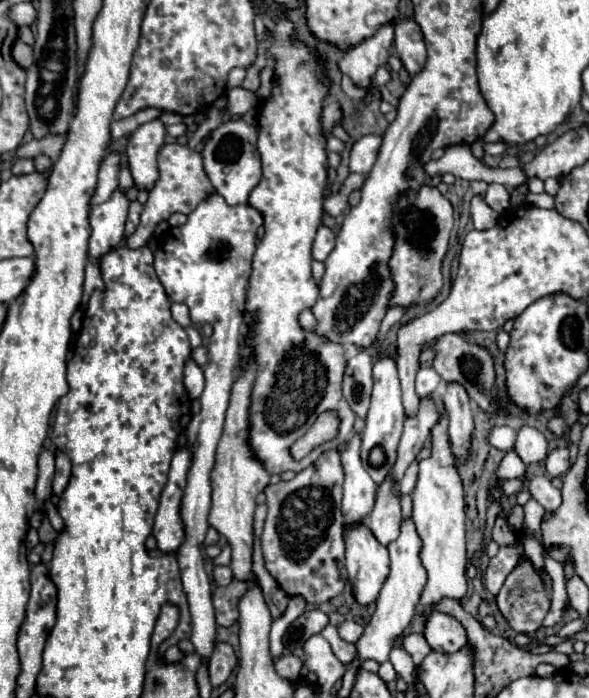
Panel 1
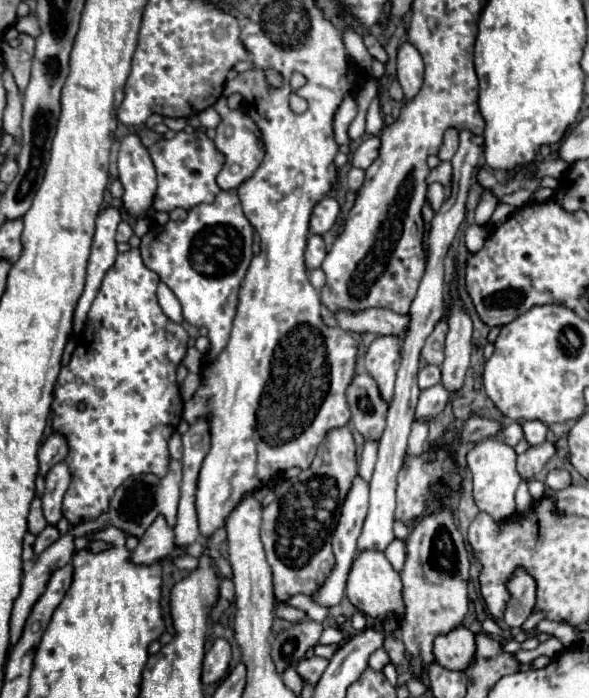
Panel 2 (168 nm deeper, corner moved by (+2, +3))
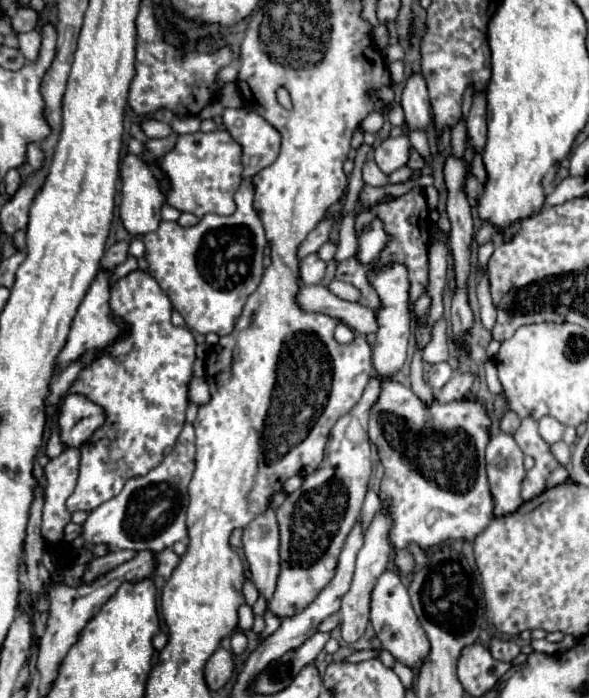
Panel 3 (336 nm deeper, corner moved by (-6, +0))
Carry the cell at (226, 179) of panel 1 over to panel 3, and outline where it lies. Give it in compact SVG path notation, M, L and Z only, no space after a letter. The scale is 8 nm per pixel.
M224 109L222 121L226 131L242 145L244 177L254 177L258 171L274 163L280 151L280 133L250 109Z

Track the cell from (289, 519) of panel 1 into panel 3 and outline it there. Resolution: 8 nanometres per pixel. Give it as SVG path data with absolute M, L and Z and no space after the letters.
M372 377L368 381L360 401L332 427L326 445L326 457L320 467L306 475L302 487L290 493L276 511L280 523L280 577L268 603L268 611L280 619L296 615L302 611L302 607L308 607L318 597L318 591L322 591L322 587L326 587L334 577L342 543L360 515L368 489L372 471L368 415L370 407L378 401L380 383L380 377Z

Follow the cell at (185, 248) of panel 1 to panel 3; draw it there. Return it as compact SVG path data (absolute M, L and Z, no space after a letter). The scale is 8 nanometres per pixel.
M244 179L234 195L236 211L228 217L204 215L194 227L162 221L160 227L144 237L148 273L168 295L172 309L178 311L192 331L202 335L228 335L234 329L244 301L256 291L264 273L264 227L254 209L252 179Z

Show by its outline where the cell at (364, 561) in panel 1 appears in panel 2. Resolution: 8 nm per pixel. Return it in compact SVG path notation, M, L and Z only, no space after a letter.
M370 550L358 552L358 556L350 568L350 574L348 574L346 596L358 608L358 612L374 616L376 620L382 620L382 616L388 616L392 612L396 612L398 618L402 618L402 614L404 614L400 574L394 572L394 568L390 566L384 552L370 552Z

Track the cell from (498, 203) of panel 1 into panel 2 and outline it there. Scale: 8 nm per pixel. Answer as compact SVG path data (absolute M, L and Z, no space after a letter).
M482 190L478 206L476 206L476 224L484 226L490 220L490 216L498 204L500 204L500 198L492 190Z

